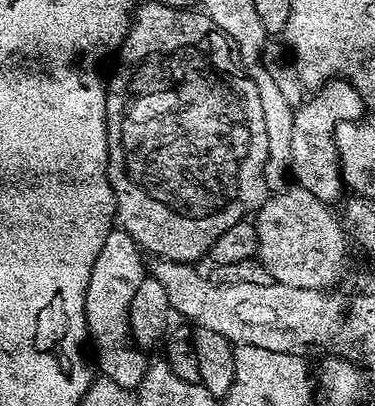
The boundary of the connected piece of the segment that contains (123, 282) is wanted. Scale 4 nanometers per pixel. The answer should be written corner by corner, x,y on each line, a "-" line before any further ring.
112,230
104,238
104,247
96,254
96,266
92,266
92,278
88,278
88,290
84,298
86,334
89,343
94,343
94,356
105,379
116,382
116,386
137,389
144,378
148,356
134,343
128,322
128,306
132,306
132,294
136,286
147,279
148,268
142,265
144,253
128,233

